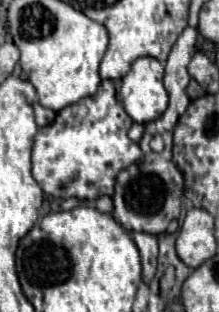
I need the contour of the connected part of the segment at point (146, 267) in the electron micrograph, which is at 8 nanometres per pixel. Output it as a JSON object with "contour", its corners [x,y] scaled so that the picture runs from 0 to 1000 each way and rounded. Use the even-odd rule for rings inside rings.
{"contour":[[[584,744],[612,782],[630,788],[648,827],[648,891],[685,904],[712,872],[712,827],[721,827],[721,756],[667,744]]]}

